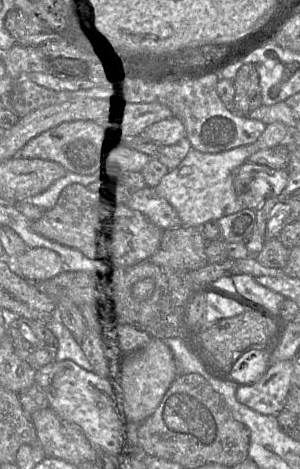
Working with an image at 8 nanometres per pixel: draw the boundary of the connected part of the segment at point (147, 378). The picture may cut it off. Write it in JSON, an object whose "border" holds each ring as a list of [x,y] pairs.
{"border":[[[152,338],[146,346],[125,356],[116,379],[110,380],[118,412],[125,422],[141,424],[148,419],[176,377],[177,369],[172,351],[161,339]]]}

